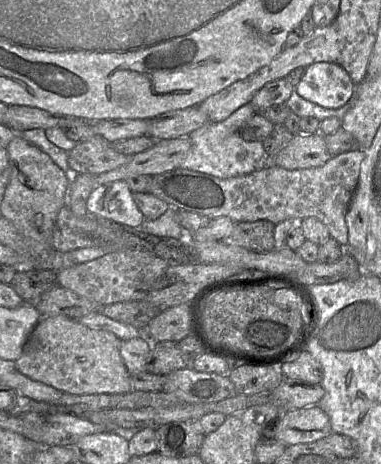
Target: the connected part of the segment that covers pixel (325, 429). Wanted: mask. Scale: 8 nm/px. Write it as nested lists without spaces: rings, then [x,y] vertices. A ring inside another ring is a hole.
[[[319,405],[283,411],[276,439],[286,446],[311,443],[332,434],[329,416]]]

